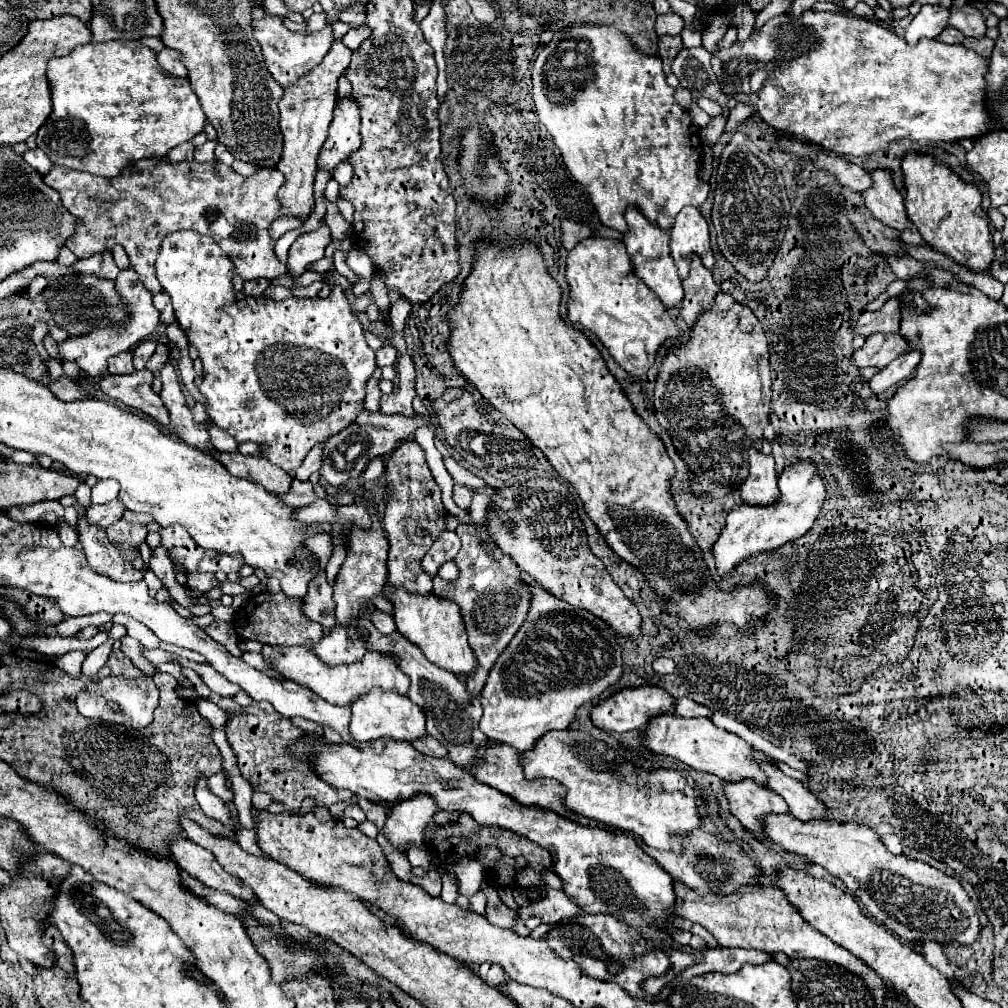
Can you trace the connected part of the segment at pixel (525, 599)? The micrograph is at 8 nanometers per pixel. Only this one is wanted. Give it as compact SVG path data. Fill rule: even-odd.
M489 508L487 518L483 524L459 524L457 534L461 538L461 550L455 556L455 564L459 568L459 576L453 582L443 580L441 576L433 576L433 594L437 598L455 602L461 610L467 634L469 634L469 644L479 660L477 674L473 680L467 682L467 688L471 694L479 694L489 670L493 668L497 656L505 650L505 646L511 642L511 638L517 634L521 628L527 612L529 612L529 602L531 602L531 592L529 586L523 582L519 566L505 554L501 554L499 546L493 542L489 534L489 522L499 520L503 526L511 528L511 520L505 512Z

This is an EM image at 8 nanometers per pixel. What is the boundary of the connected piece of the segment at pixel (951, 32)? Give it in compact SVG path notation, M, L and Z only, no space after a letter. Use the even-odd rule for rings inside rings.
M945 28L939 36L937 36L937 40L939 42L945 42L945 44L961 44L963 42L963 32L959 32L959 30L955 30L955 28Z

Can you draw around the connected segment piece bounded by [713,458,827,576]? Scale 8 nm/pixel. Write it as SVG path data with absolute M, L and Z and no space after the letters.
M811 458L797 460L785 466L785 470L781 472L779 492L781 496L775 504L767 504L767 506L739 504L727 514L727 524L713 546L719 576L729 574L747 556L753 556L765 550L777 550L785 542L791 542L803 536L815 524L817 516L825 506L825 500L827 500L825 476L819 474L819 466Z

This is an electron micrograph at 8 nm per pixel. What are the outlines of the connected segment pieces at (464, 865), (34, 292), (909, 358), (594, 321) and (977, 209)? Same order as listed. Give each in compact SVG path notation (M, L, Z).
M465 858L455 866L457 868L453 868L453 874L457 876L459 892L471 898L479 890L479 884L481 884L481 864L475 858Z
M42 275L37 276L37 278L35 278L33 282L31 282L31 284L26 289L25 291L26 296L29 298L36 297L38 294L41 293L41 291L46 287L47 284L48 281L45 280L44 276Z
M905 352L903 356L899 356L895 362L891 362L887 368L879 370L871 380L869 380L869 388L875 392L875 394L881 394L885 392L887 388L895 386L895 384L901 384L903 380L907 380L915 366L919 364L921 360L921 354L919 352Z
M601 236L583 238L567 252L565 264L565 280L571 294L567 300L569 320L579 322L583 328L601 336L601 342L615 362L629 374L645 374L655 360L659 346L669 338L677 338L679 328L659 298L631 274L629 254L625 252L623 242Z
M909 150L901 162L905 174L905 208L909 220L917 226L923 240L935 250L953 258L959 266L969 266L973 272L987 272L995 260L989 218L981 208L979 188L965 184L947 166L935 164L929 156Z

